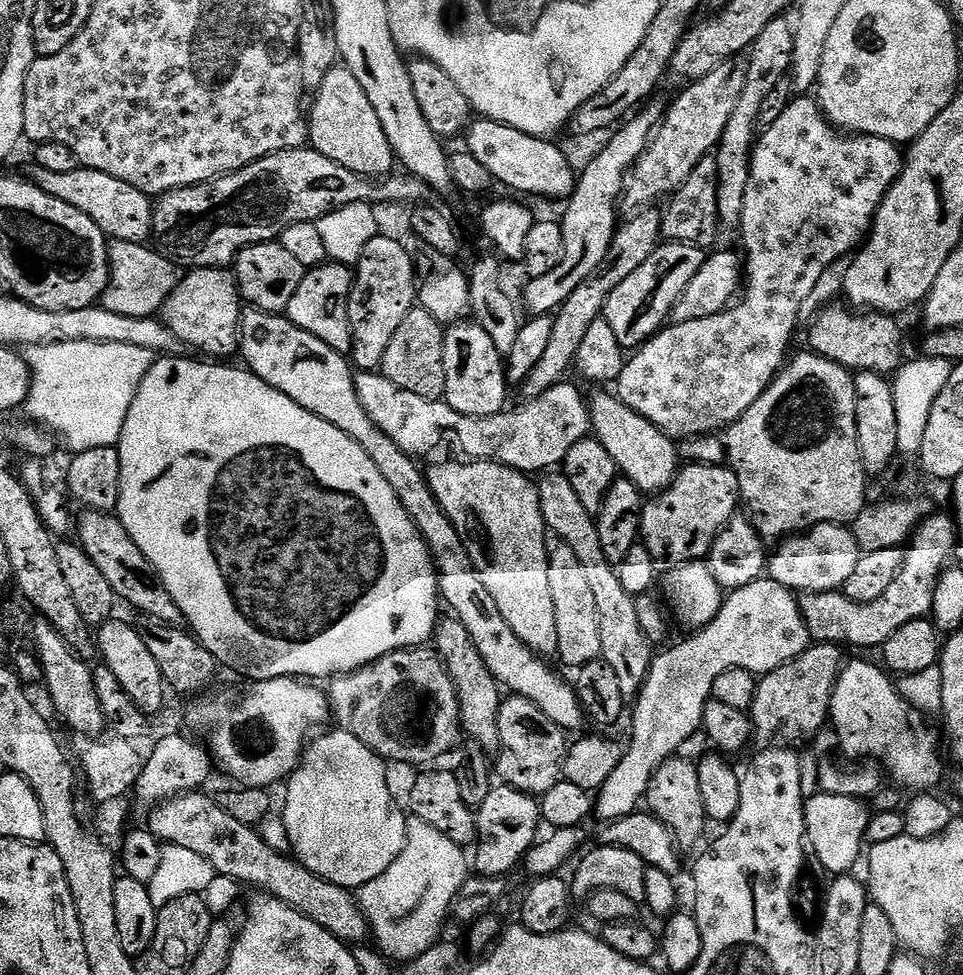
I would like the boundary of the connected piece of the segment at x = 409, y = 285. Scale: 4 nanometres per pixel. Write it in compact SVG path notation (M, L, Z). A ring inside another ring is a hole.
M377 234L367 244L360 261L354 265L354 279L348 295L348 321L352 327L350 360L360 370L380 368L382 358L386 354L386 346L390 346L390 338L394 338L394 330L402 326L402 318L418 300L418 271L416 272L415 266L412 265L411 254L398 241L384 235Z

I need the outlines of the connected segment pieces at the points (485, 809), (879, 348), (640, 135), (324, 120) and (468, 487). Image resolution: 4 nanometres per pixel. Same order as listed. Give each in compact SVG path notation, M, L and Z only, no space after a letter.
M501 783L499 786L493 786L490 790L490 794L486 794L486 802L482 802L482 806L476 812L476 839L474 841L474 849L476 848L476 864L474 860L474 868L480 876L494 876L497 878L507 877L507 872L512 872L516 867L521 867L522 861L527 857L529 850L532 849L532 845L537 843L538 835L536 831L542 828L542 817L540 815L540 800L535 796L528 796L525 792L519 792L517 788L511 788L509 784Z
M825 306L812 317L807 325L807 347L853 373L877 372L880 376L887 377L895 374L900 369L900 355L904 352L903 346L900 345L900 328L892 321L895 319L882 312L868 310L863 314L857 314L847 307L836 307Z
M663 103L651 104L641 107L631 118L625 119L607 137L608 145L585 166L584 173L579 173L576 188L563 205L564 217L559 217L558 220L564 243L562 258L558 258L558 266L554 266L550 274L542 274L542 278L534 278L525 283L524 304L532 316L555 313L566 302L566 298L570 298L570 294L574 294L574 290L582 282L586 282L586 278L597 275L604 265L612 239L616 237L616 207L619 209L622 204L624 181L628 179L628 173L636 167L636 161L646 150L652 133L659 128L666 111Z
M334 66L326 78L322 78L322 86L315 89L314 96L316 101L313 104L311 101L310 115L307 117L311 147L359 176L383 178L389 175L394 168L392 147L358 78L354 78L348 68Z
M468 460L464 464L436 464L427 469L426 479L434 498L442 506L446 518L458 530L462 542L472 559L472 567L482 578L482 586L490 590L498 605L498 614L526 642L530 651L537 654L555 653L558 648L558 631L555 626L554 597L551 594L548 569L550 545L544 541L546 529L537 500L537 485L531 484L525 473L496 464L492 460Z

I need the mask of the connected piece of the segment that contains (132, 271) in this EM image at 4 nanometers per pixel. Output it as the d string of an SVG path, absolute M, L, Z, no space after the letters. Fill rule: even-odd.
M112 240L108 246L108 262L108 285L104 287L98 304L112 314L125 315L126 318L155 317L163 309L165 298L178 283L177 265L147 243Z

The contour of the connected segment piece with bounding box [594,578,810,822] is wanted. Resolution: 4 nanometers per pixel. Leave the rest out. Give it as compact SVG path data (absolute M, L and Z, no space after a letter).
M761 578L741 588L733 588L723 597L723 604L717 617L700 631L693 631L681 644L668 648L653 659L646 682L634 701L632 712L632 741L623 753L614 774L594 796L594 812L601 821L609 822L626 818L641 807L648 795L648 783L660 765L673 759L676 752L696 731L705 727L705 708L712 699L712 683L718 674L731 668L741 668L753 674L767 674L776 668L796 660L810 646L808 627L800 613L797 593L791 588L774 582L771 578Z

